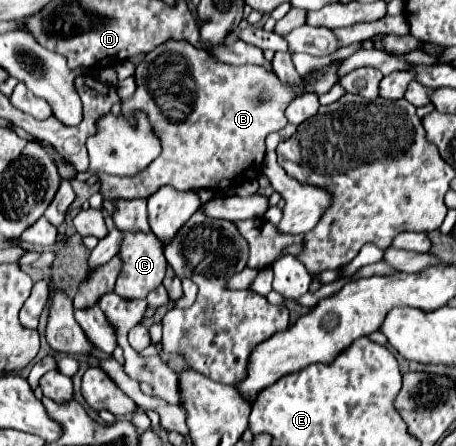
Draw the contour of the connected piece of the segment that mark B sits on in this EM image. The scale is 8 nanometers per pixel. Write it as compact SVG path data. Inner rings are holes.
M167 40L159 44L155 50L147 54L147 58L137 66L135 78L137 78L137 90L131 100L121 104L123 114L131 114L133 110L145 110L151 118L153 130L161 140L163 152L159 158L147 166L141 174L135 174L135 178L119 178L93 172L101 181L101 194L105 200L119 200L119 198L149 198L153 192L157 192L161 186L169 184L177 190L225 190L231 186L215 186L215 184L239 184L243 180L257 178L261 174L263 158L265 158L265 138L267 134L287 126L285 120L285 108L287 104L301 92L317 92L325 94L331 90L331 86L337 82L335 68L321 68L315 70L317 82L313 86L305 86L303 82L297 88L283 86L275 74L269 74L261 66L231 66L223 62L215 62L205 50L199 50L183 40Z

